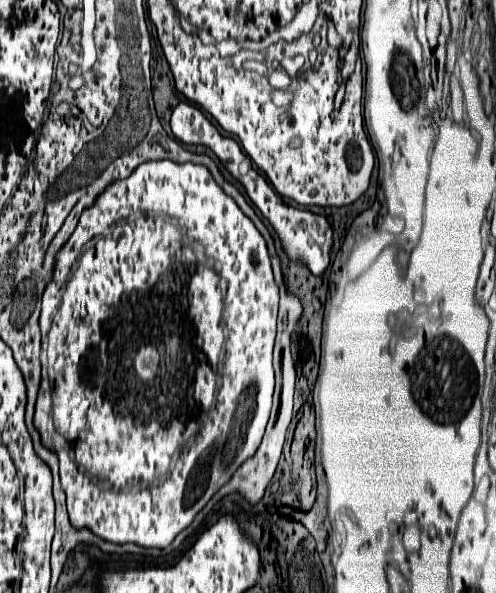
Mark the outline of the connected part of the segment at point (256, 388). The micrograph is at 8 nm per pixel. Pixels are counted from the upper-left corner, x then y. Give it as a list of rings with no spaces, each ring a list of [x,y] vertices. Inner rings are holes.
[[[170,160],[144,162],[142,166],[138,166],[138,170],[134,170],[134,174],[130,174],[130,178],[126,178],[122,182],[114,182],[114,186],[110,186],[110,190],[106,190],[104,194],[98,196],[98,200],[94,202],[92,208],[84,210],[74,234],[56,255],[54,280],[48,288],[45,288],[41,299],[42,345],[40,359],[42,374],[34,413],[34,425],[38,426],[42,443],[46,448],[49,449],[49,440],[58,430],[62,432],[62,436],[66,440],[70,440],[74,444],[74,456],[70,452],[70,442],[64,442],[62,448],[54,448],[58,452],[59,476],[61,487],[66,495],[67,511],[74,526],[78,526],[78,528],[86,526],[86,528],[94,530],[94,534],[98,534],[100,538],[114,542],[114,544],[134,542],[144,548],[166,548],[166,546],[170,546],[170,542],[174,540],[174,536],[178,532],[182,532],[186,526],[190,526],[194,516],[206,506],[206,502],[218,492],[218,488],[230,480],[230,474],[234,474],[234,470],[246,458],[250,458],[250,454],[254,454],[254,450],[258,448],[258,442],[262,440],[262,434],[264,434],[264,428],[266,428],[266,422],[270,416],[272,392],[274,392],[272,348],[274,348],[274,336],[276,336],[276,314],[278,314],[278,286],[274,284],[266,242],[264,242],[262,234],[256,230],[256,226],[250,222],[250,218],[246,218],[246,214],[242,214],[242,210],[236,206],[236,202],[230,196],[226,196],[224,190],[214,182],[214,178],[206,170],[206,166],[198,166],[192,162],[176,164]],[[138,400],[140,400],[140,438],[138,438],[138,418],[136,418]],[[198,412],[208,414],[208,422],[204,422],[202,434],[200,434],[200,428],[196,422]]]

